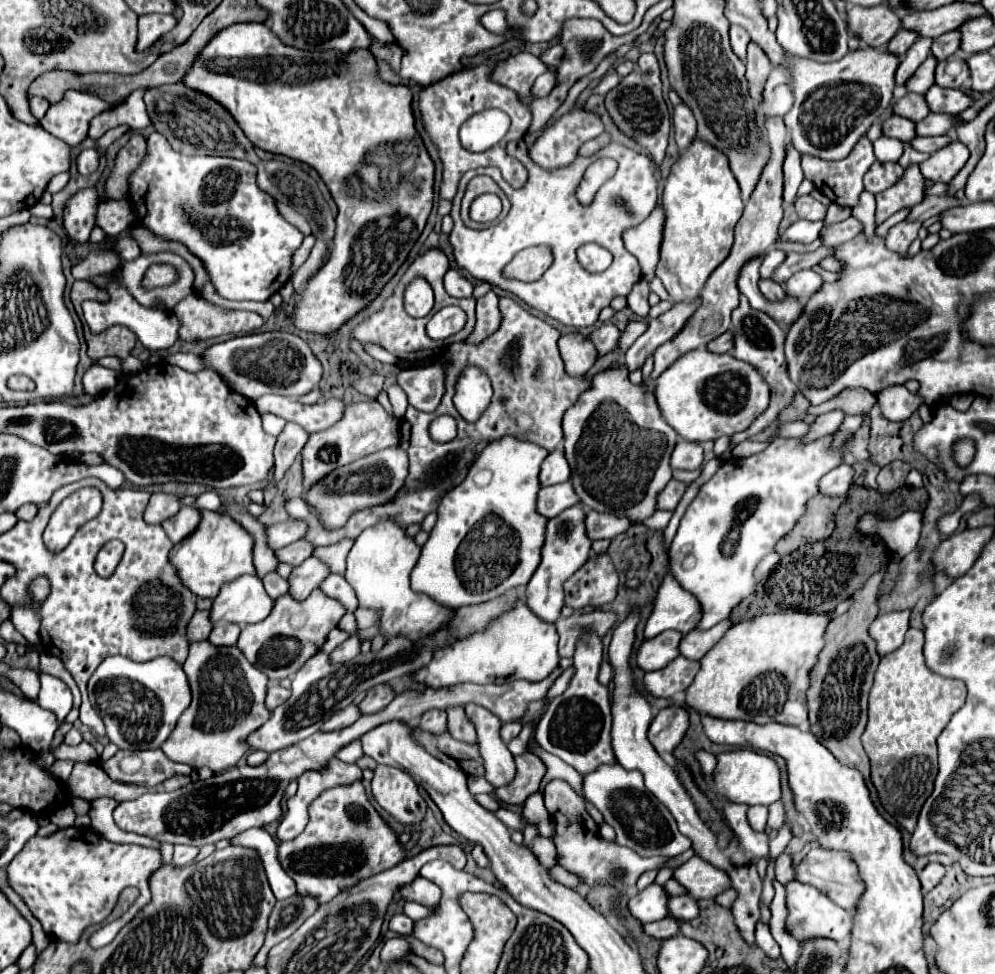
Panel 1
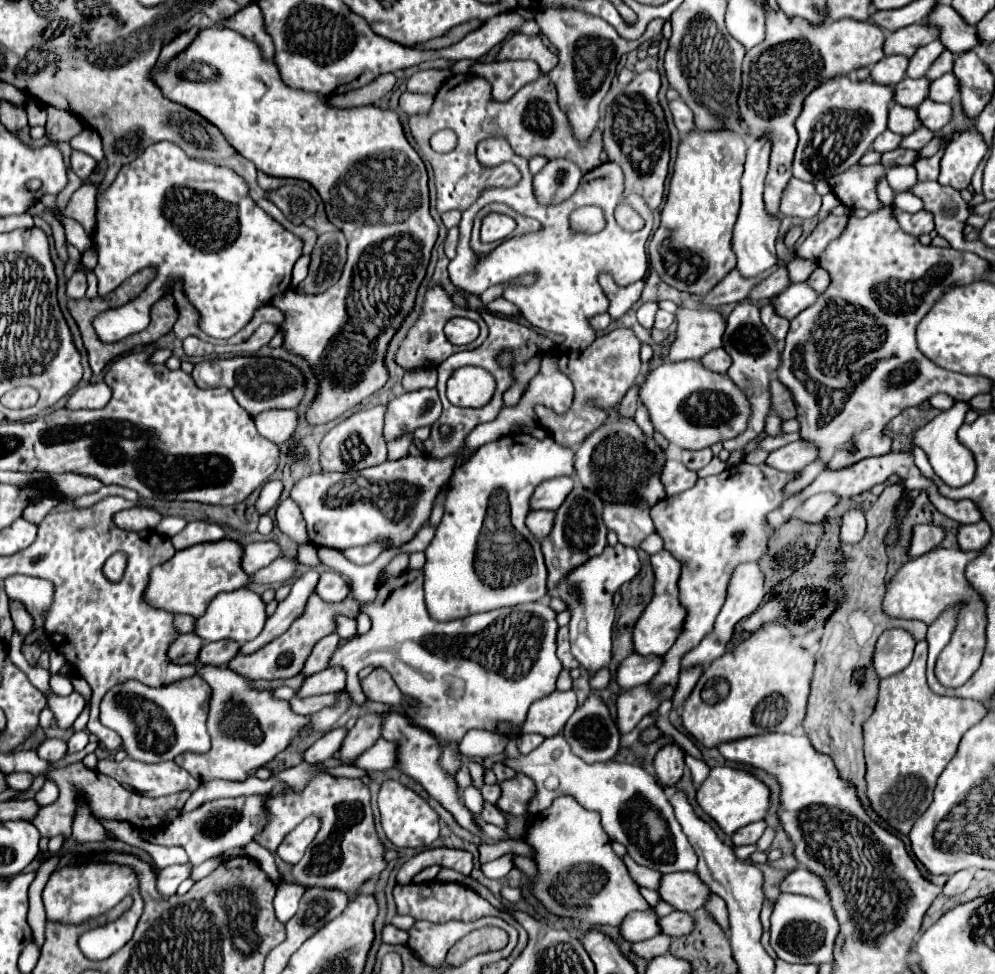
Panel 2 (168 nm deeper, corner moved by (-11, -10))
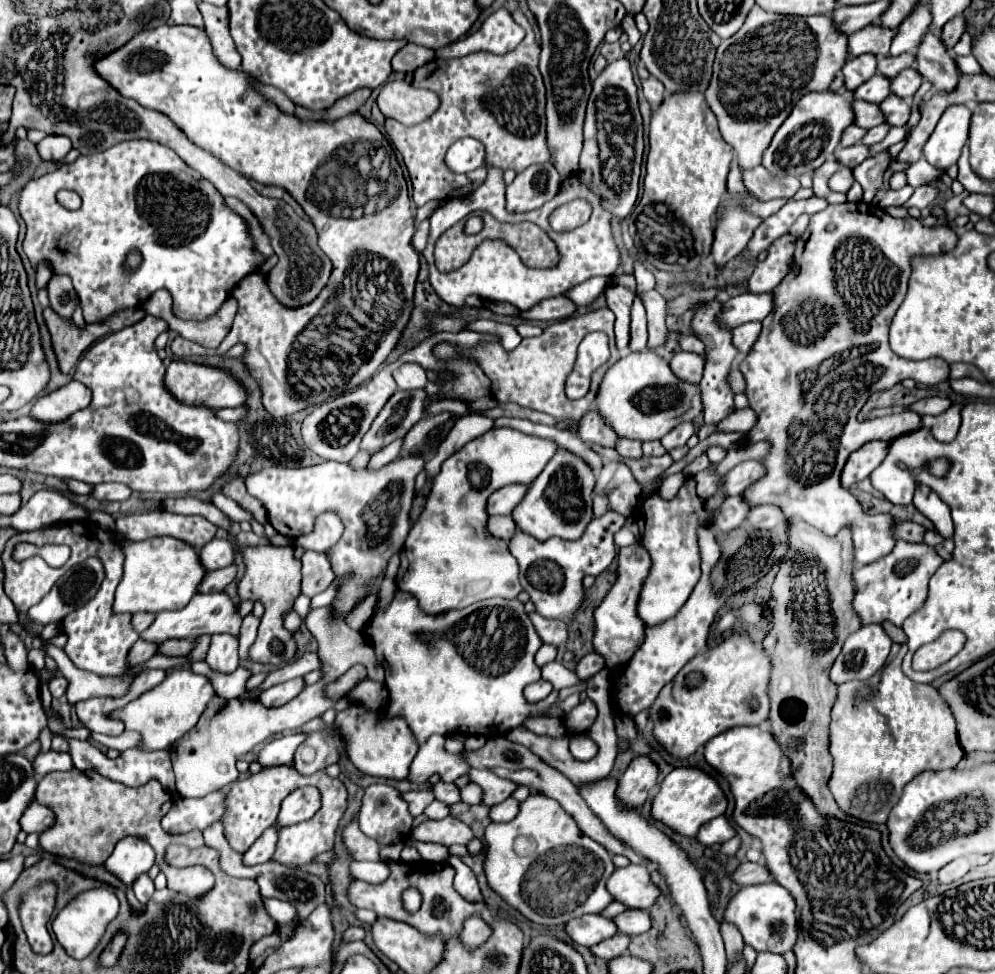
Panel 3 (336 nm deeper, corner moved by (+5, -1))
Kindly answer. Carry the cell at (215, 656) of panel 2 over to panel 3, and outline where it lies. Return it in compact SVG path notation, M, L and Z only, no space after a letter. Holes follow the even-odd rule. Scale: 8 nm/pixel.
M170 639L170 641L162 643L162 645L158 645L158 653L168 655L168 657L184 657L190 649L192 649L192 643L188 639L182 639L182 641L180 639L178 641Z

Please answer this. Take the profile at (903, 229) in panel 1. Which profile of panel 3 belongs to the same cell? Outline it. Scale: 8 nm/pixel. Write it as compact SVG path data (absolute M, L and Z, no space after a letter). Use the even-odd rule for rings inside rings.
M926 185L926 187L918 187L916 191L914 191L914 195L904 203L904 207L908 209L908 207L918 207L918 209L926 209L934 199L936 199L936 187L930 187L930 185Z

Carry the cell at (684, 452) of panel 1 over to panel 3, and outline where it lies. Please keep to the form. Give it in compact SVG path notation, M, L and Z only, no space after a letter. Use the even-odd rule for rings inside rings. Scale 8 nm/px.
M684 421L684 423L680 423L678 427L674 427L668 435L664 435L664 437L660 439L660 443L666 447L666 451L670 451L670 449L674 449L674 447L678 447L678 445L686 445L686 441L690 439L692 433L694 433L694 425L688 423L688 421Z

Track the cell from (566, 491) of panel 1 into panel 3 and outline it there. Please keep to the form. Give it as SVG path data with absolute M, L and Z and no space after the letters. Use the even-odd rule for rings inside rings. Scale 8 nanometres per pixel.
M488 517L488 533L508 541L512 537L512 531L516 531L516 523L512 523L512 517Z

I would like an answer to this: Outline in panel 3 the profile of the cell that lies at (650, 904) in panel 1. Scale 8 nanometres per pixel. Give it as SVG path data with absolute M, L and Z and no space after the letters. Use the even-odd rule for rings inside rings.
M584 915L578 919L570 919L564 925L566 939L582 945L592 947L612 935L616 935L616 929L612 929L612 919L604 919L600 915Z

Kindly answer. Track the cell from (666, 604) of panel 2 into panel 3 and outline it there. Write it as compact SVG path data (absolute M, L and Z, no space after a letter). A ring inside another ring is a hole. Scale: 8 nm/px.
M640 543L628 545L618 549L618 569L616 569L616 581L610 587L610 591L604 595L602 603L594 609L594 651L604 657L606 669L624 665L636 647L640 647L644 639L644 623L640 623L640 617L636 615L636 599L640 593L640 583L644 583L644 575L648 575L648 551Z

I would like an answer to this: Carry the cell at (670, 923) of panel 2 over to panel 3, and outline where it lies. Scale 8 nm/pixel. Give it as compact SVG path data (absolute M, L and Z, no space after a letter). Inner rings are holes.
M624 911L624 913L616 915L612 921L614 921L618 933L624 933L628 937L640 935L640 933L648 931L648 927L650 927L648 911Z

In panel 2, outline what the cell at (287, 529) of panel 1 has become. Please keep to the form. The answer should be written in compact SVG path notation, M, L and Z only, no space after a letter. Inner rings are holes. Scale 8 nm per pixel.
M272 540L248 544L248 546L244 546L244 558L242 558L244 572L254 574L256 570L272 564L280 556L282 556L282 548Z

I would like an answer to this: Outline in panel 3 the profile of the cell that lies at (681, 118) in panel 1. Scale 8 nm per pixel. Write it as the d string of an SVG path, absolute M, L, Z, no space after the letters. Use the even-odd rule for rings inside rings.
M650 75L648 79L642 79L642 89L644 89L644 97L648 99L652 109L656 109L664 101L664 97L666 97L664 85L654 75Z

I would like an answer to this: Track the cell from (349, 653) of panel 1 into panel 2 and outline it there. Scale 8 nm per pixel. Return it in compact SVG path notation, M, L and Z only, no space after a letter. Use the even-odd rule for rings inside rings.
M326 668L318 674L312 674L306 678L304 686L298 690L296 696L314 696L314 694L330 694L338 692L346 686L346 672L344 668Z

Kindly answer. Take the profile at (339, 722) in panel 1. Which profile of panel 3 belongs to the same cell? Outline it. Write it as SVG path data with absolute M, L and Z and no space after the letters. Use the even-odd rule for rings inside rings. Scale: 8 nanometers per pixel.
M294 733L294 735L284 735L280 739L274 739L268 743L260 753L258 753L258 763L262 767L274 767L274 765L290 765L292 755L300 743L304 743L306 735Z

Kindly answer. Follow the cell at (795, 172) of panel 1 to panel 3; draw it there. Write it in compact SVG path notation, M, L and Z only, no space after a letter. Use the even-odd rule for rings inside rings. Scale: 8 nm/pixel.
M782 235L776 243L770 245L766 261L758 263L752 277L748 279L748 293L768 293L772 291L788 273L794 253L794 237Z

